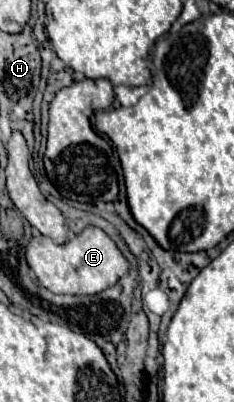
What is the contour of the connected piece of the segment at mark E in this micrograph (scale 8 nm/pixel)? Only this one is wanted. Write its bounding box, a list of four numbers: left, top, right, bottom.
[26,227,130,295]

